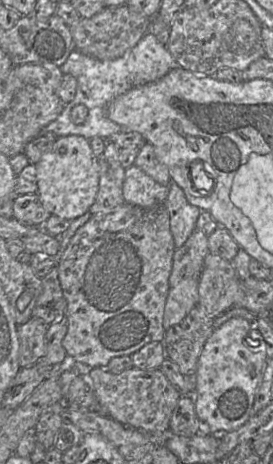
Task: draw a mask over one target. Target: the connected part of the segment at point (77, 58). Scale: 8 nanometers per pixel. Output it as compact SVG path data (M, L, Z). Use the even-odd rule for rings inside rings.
M151 31L147 32L122 57L113 60L99 60L73 49L60 69L63 74L70 74L76 78L75 97L64 106L63 111L56 119L41 130L40 135L51 132L57 137L79 135L88 140L93 137L111 138L122 131L122 127L111 121L107 116L108 105L112 100L136 86L162 78L177 66L177 62L166 45L161 44ZM79 104L84 104L88 108L88 115L82 124L75 124L71 121L70 114L72 109Z

